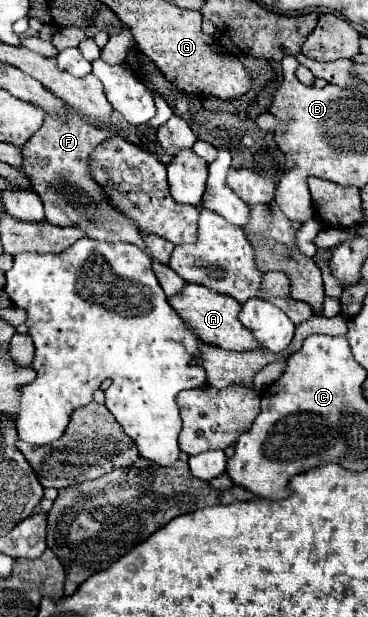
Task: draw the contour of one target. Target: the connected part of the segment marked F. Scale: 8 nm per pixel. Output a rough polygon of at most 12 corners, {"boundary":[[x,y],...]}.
{"boundary":[[68,113],[24,145],[52,225],[144,247],[90,179],[90,151],[114,135]]}

